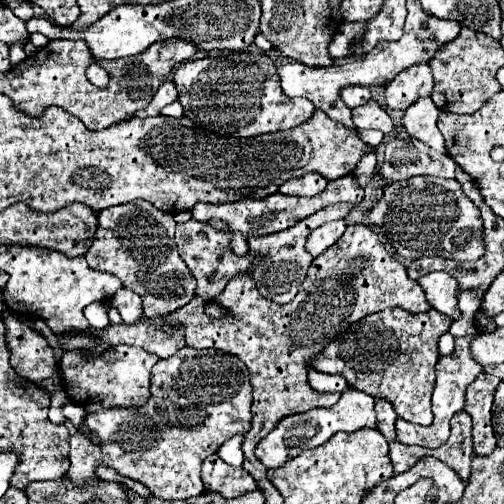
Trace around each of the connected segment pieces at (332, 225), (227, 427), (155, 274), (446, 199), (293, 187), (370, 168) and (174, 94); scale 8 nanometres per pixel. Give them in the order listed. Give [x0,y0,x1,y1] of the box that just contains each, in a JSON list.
[[305,219,347,257],[67,347,251,499],[85,199,195,317],[367,175,483,261],[279,173,327,197],[353,145,377,187],[135,81,179,117]]

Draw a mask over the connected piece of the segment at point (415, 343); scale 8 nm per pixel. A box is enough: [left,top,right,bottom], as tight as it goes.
[311,307,453,425]

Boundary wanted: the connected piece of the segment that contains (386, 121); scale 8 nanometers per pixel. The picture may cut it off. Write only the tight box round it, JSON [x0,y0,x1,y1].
[353,99,395,135]

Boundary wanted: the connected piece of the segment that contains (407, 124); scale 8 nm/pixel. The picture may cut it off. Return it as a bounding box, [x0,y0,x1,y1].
[403,97,449,155]

